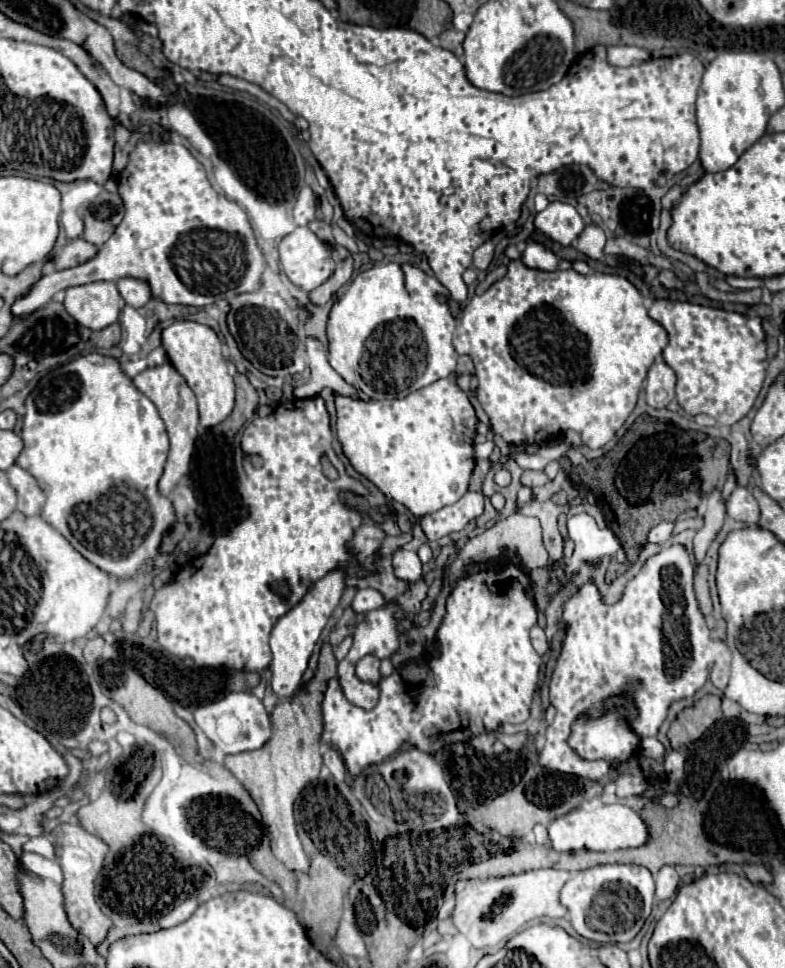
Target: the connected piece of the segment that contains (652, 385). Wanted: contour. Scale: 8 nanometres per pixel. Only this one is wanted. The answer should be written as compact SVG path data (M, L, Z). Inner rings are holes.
M656 360L650 366L648 380L646 380L646 402L648 402L648 406L666 408L674 400L674 384L676 384L674 370L666 362Z

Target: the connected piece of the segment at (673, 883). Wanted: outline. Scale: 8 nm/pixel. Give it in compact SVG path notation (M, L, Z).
M674 866L660 868L660 872L656 874L656 896L660 900L674 898L678 886L680 886L680 876L678 876L676 868Z

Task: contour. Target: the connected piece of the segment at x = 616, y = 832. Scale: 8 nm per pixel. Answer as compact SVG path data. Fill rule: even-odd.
M608 804L594 810L574 808L572 812L552 820L548 834L550 834L552 848L558 852L580 850L580 848L606 852L606 850L618 850L618 848L636 848L648 840L648 830L642 818L632 808L622 804Z

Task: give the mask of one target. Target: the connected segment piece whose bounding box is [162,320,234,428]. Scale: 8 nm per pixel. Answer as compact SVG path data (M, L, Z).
M178 320L164 328L162 344L172 366L186 378L198 398L200 424L204 428L212 428L228 418L234 408L234 380L228 374L228 360L222 356L222 342L218 334L210 326L192 320Z

